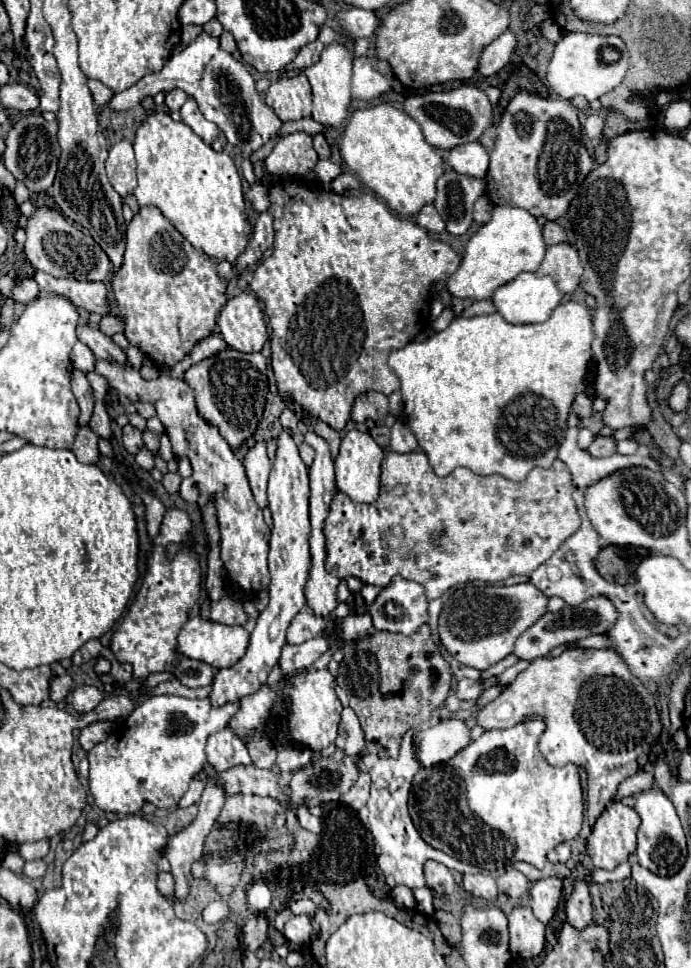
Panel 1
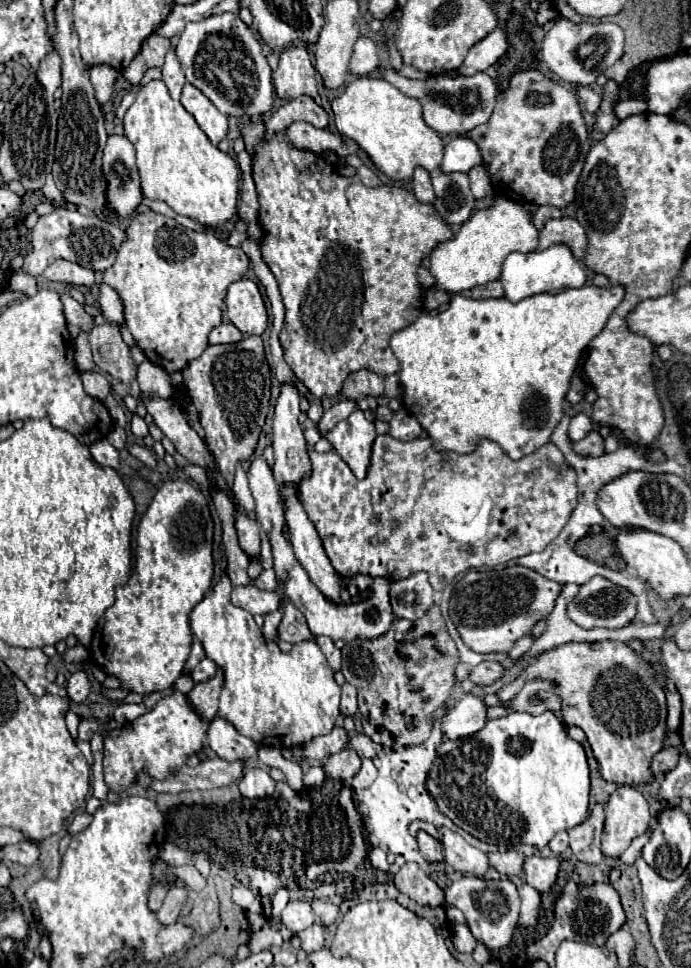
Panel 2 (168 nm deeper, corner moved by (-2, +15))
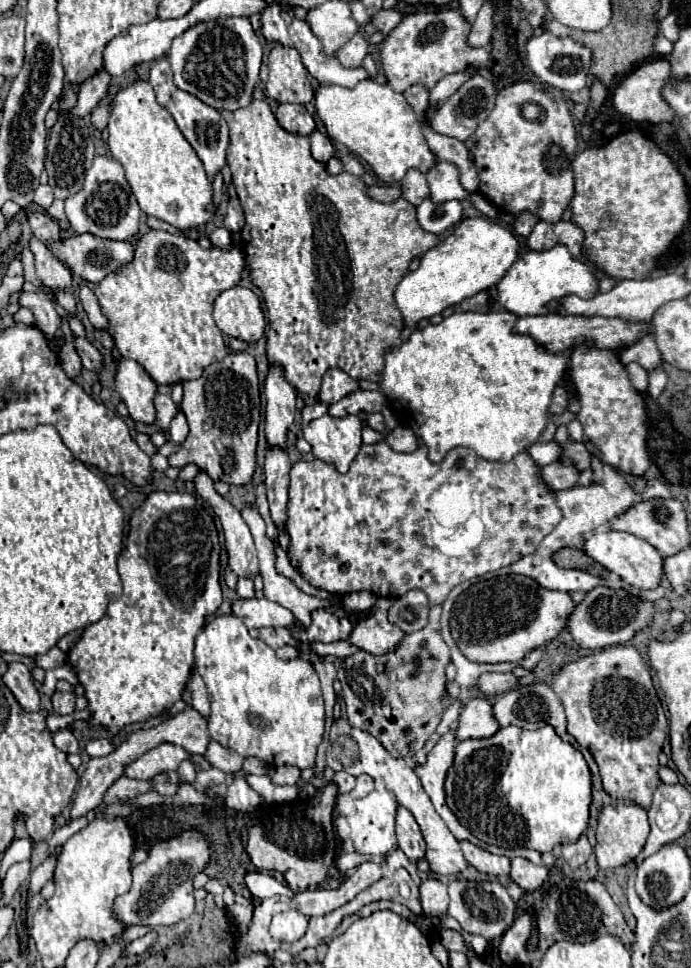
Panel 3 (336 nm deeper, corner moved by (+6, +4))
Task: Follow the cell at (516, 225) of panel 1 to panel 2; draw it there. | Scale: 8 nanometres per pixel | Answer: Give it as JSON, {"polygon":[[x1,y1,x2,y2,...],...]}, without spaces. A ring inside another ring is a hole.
{"polygon":[[497,196,489,208,477,210,459,230,453,240,441,242,431,252,431,272,437,280,437,288,445,292,463,292,475,286,489,284,499,278,501,264,511,252,533,252,539,244,539,230,535,228,529,210,519,202]]}

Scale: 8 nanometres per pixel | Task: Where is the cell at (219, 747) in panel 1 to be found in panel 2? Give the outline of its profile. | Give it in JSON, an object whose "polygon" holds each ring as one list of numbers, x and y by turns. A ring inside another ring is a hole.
{"polygon":[[213,718,207,730,207,744,223,760,249,760,257,756,257,744,237,732,233,724,223,718]]}

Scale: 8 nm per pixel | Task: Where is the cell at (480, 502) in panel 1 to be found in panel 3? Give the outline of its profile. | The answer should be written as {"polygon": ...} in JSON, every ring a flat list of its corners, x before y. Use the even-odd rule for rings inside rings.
{"polygon":[[379,441,379,443,373,443,373,445,363,443,347,473,339,473,333,467,333,463,325,463,321,459,315,459,311,463,307,463,307,461,295,463,291,467,291,485,289,485,285,531,291,539,289,551,287,551,291,565,315,589,323,589,323,591,333,593,333,595,347,595,347,593,353,593,353,591,369,591,377,597,387,597,387,599,401,597,401,595,405,595,405,591,411,591,411,589,421,589,421,591,427,593,431,605,441,605,455,585,459,585,467,579,479,577,483,573,507,567,507,565,515,563,517,559,531,555,537,549,537,545,541,543,541,539,545,535,549,535,549,531,553,531,553,527,559,521,561,521,561,511,555,505,555,495,537,477,537,465,533,463,533,459,527,453,517,453,509,463,501,463,501,461,493,463,493,461,477,457,471,449,455,447,445,455,445,459,441,463,433,463,433,461,427,459,427,447,425,445,421,445,413,453,397,453,385,441]]}

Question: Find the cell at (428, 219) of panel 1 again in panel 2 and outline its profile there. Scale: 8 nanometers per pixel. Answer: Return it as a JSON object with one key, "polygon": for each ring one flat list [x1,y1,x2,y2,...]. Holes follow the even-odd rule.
{"polygon":[[417,168,415,174,413,174,413,192,417,196,417,200,421,200,421,204,433,204,435,200,435,192,431,188,431,178,429,178,429,172,425,172,423,168]]}

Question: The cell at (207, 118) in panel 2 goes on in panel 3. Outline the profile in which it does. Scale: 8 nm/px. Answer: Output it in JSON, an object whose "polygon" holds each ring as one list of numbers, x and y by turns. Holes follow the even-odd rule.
{"polygon":[[177,89,171,95,171,101,167,103,167,111,173,115,177,127,181,129,183,137,189,141,189,145,193,147,193,151,197,153,197,157,201,159,205,171,207,171,207,179,213,181,215,175,225,167,225,157,227,157,227,147,229,147,229,127,225,123,225,119,221,117,221,113,209,105,205,105,201,99,197,99,195,95,189,95,187,91]]}

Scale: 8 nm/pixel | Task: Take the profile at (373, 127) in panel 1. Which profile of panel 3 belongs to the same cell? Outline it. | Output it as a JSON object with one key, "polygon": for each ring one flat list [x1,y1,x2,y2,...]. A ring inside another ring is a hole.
{"polygon":[[365,79,353,89,321,85,315,93,315,109,327,135,365,159,385,183,401,181,409,169,427,173,435,165,435,155,423,137,423,123,405,97,389,85,379,85,373,79]]}

